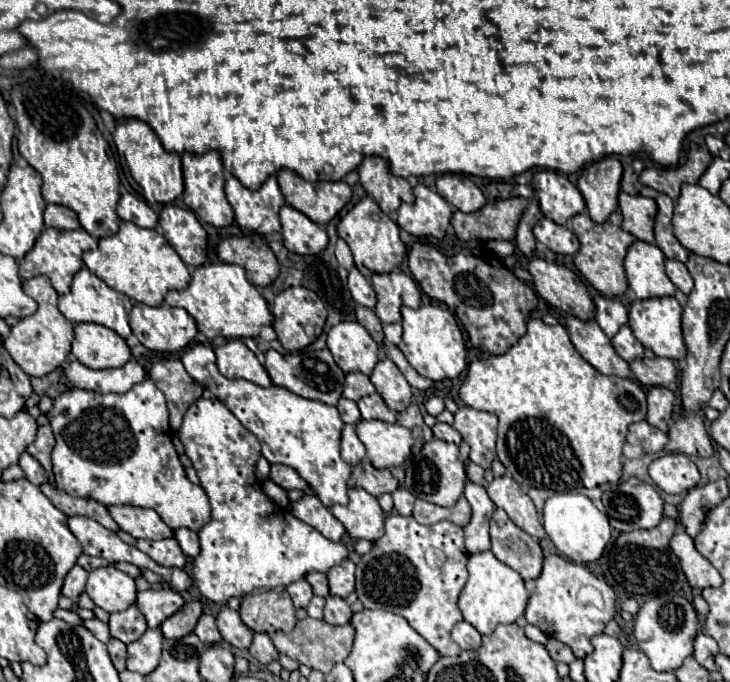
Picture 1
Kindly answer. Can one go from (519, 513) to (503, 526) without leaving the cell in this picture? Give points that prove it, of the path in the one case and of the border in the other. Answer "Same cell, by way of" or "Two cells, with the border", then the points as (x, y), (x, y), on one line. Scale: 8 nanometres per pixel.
Two cells, with the border (497, 507), (505, 510), (510, 520), (518, 528), (521, 528), (530, 536), (542, 542)

